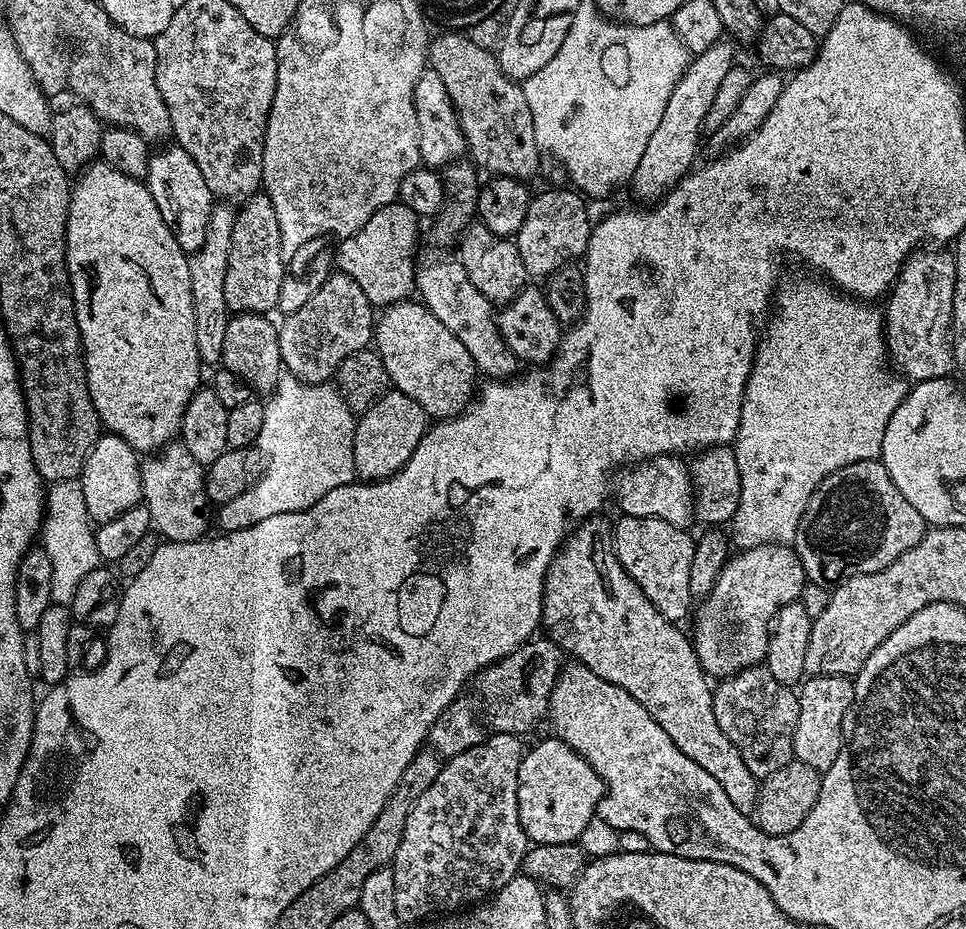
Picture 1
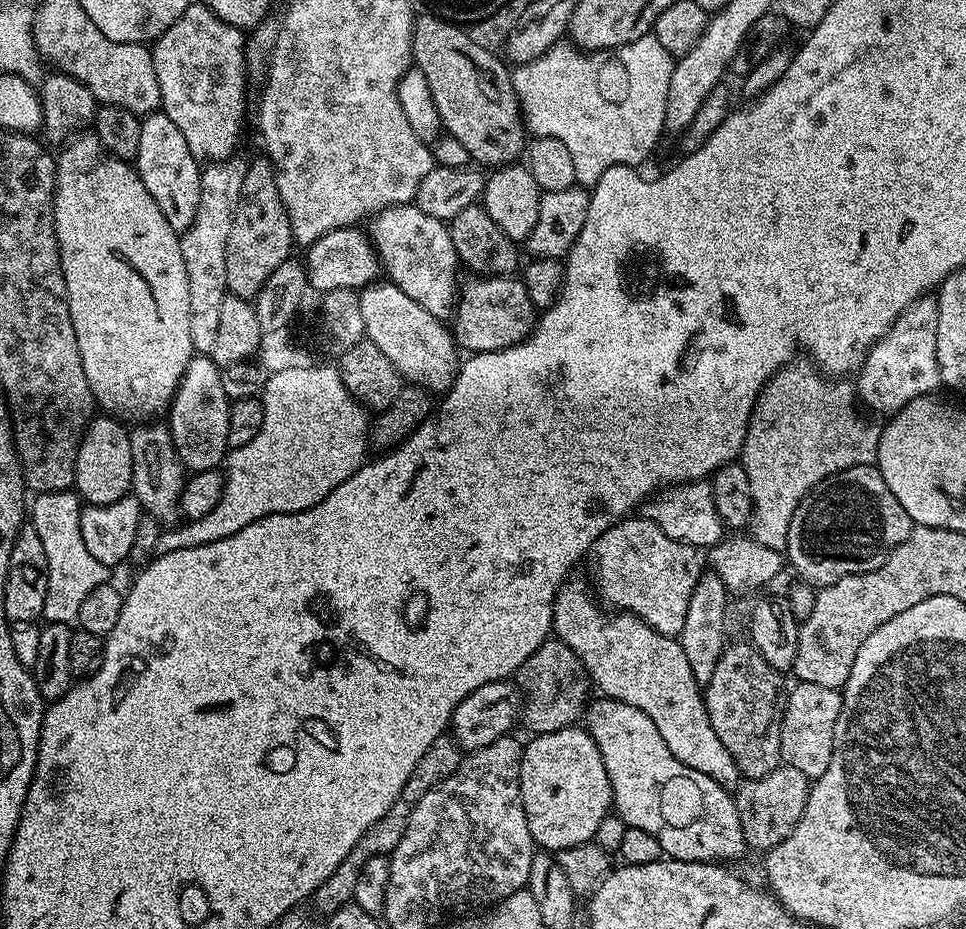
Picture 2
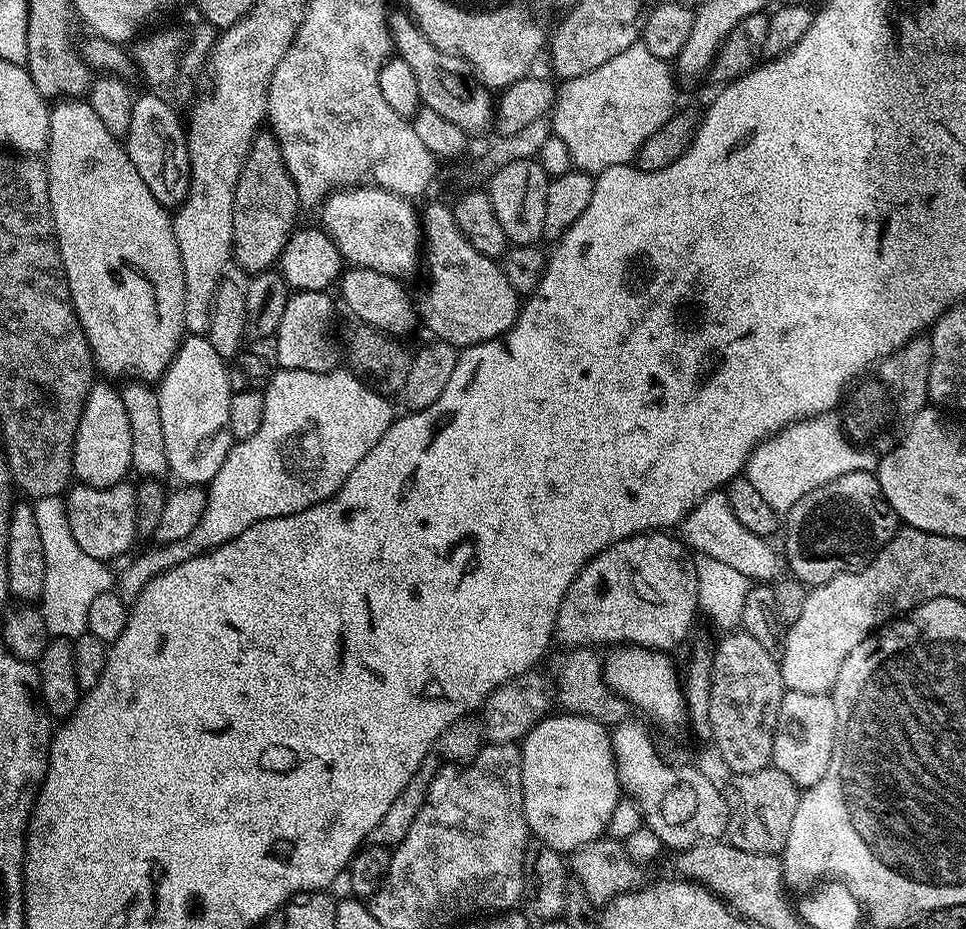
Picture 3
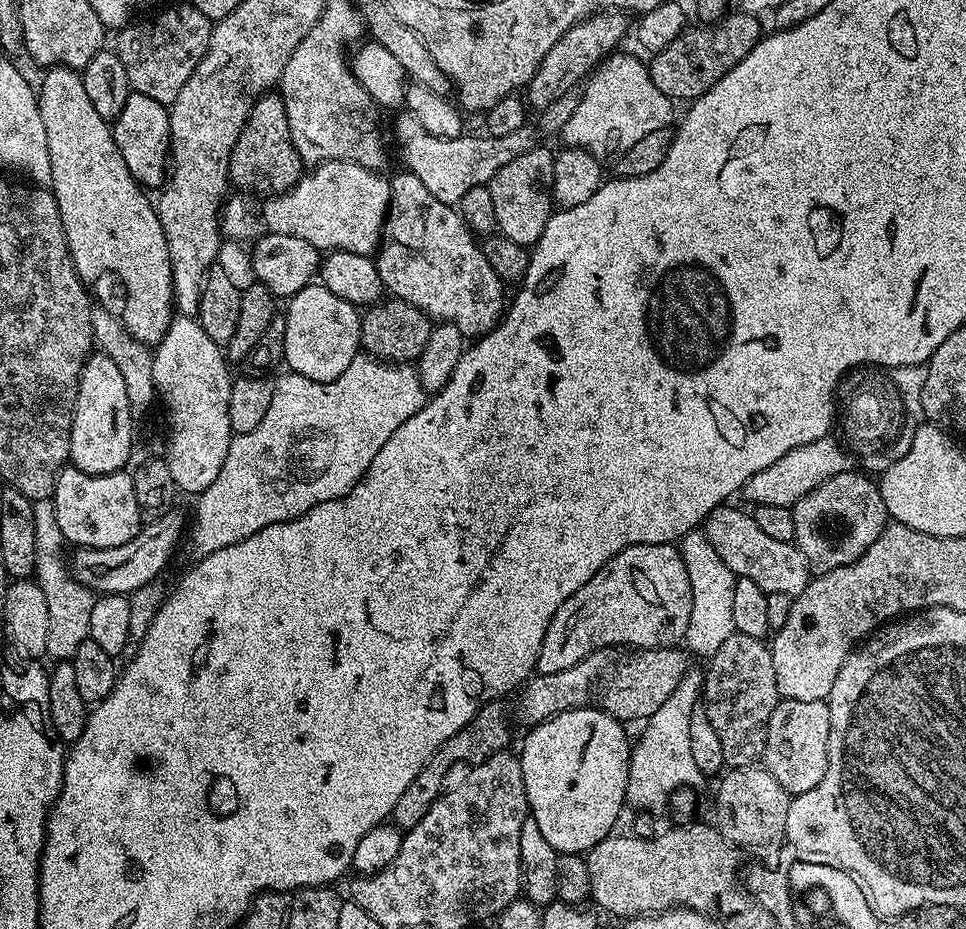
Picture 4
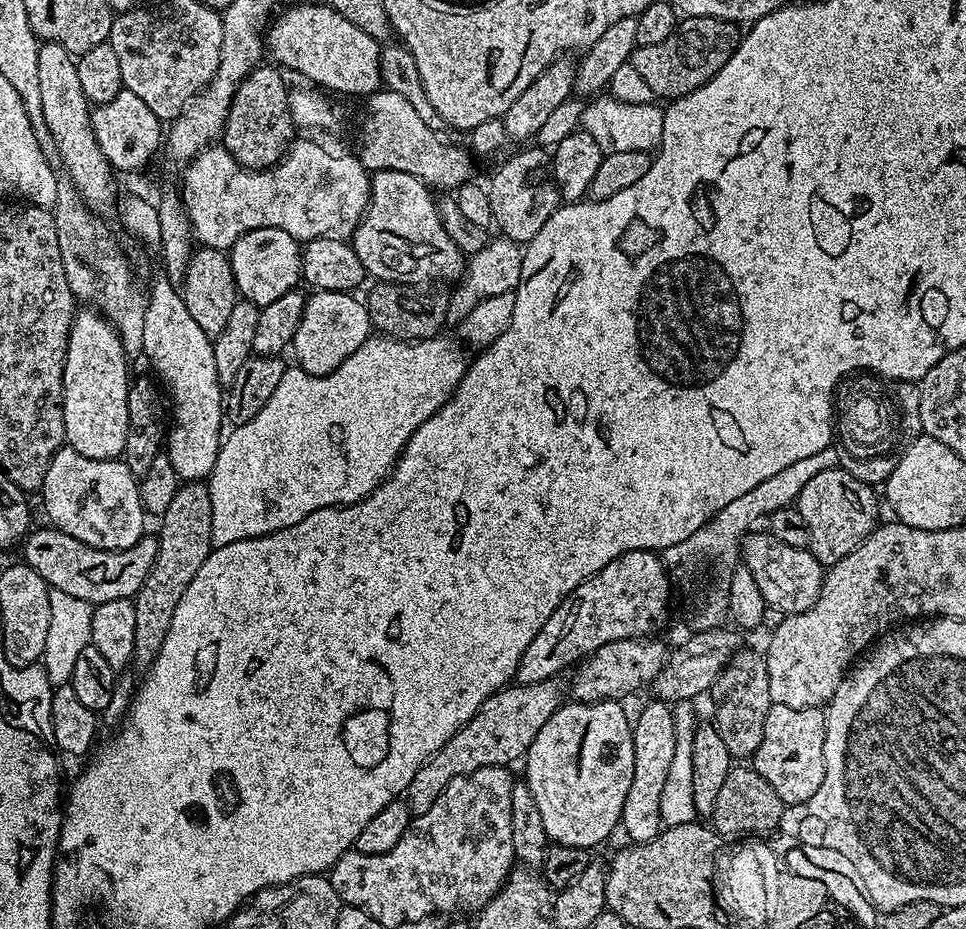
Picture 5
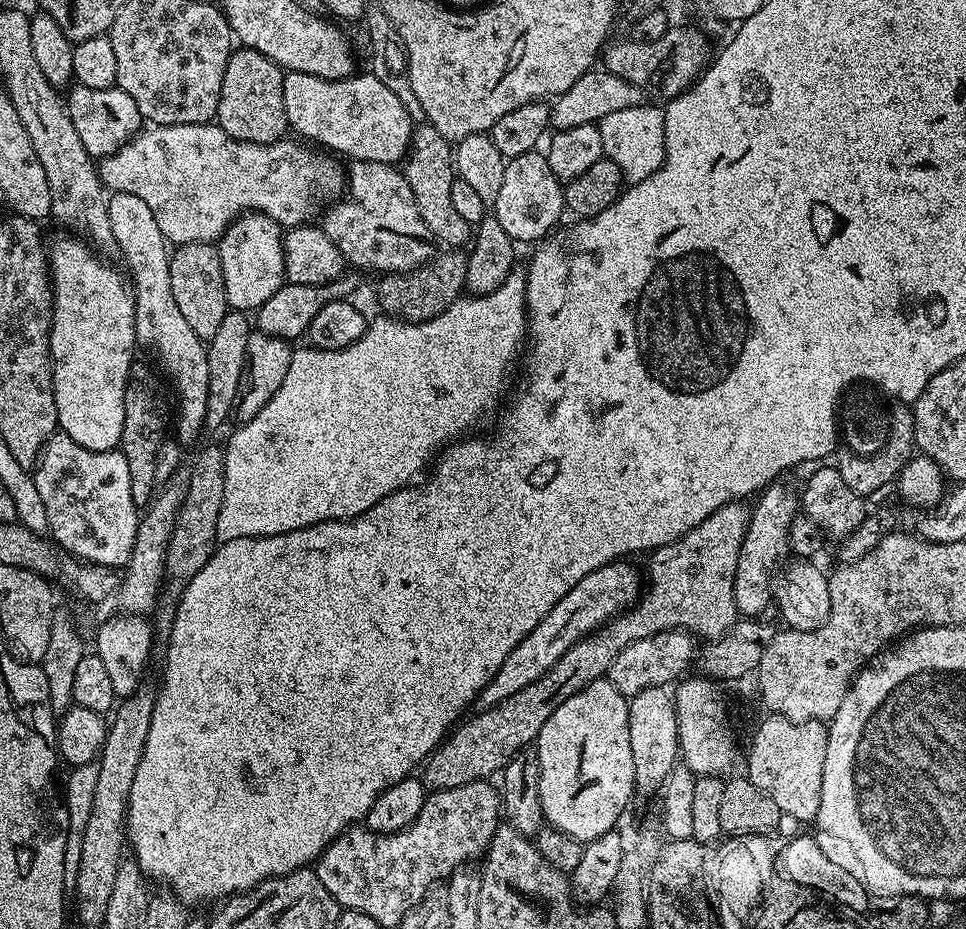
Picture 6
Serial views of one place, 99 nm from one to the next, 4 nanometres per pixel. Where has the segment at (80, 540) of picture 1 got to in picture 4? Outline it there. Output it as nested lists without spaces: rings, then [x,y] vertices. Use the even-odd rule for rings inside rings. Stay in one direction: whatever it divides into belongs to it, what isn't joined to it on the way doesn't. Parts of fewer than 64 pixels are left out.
[[[51,500],[34,503],[34,546],[36,547],[36,570],[34,579],[46,594],[46,610],[50,613],[50,631],[46,634],[46,653],[53,661],[71,660],[74,650],[88,639],[90,610],[94,610],[97,593],[82,586],[72,577],[72,569],[66,563],[66,541],[58,530],[58,518]]]

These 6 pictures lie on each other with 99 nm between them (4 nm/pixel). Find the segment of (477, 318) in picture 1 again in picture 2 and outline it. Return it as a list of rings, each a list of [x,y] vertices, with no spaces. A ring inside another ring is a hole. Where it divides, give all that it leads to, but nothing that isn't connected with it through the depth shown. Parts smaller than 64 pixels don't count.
[[[415,203],[395,204],[389,208],[384,208],[377,212],[371,221],[370,235],[372,244],[380,256],[380,262],[387,279],[402,290],[402,294],[407,294],[409,298],[414,298],[422,310],[430,310],[437,318],[447,321],[453,315],[458,299],[458,283],[456,284],[456,268],[461,267],[460,260],[456,257],[454,242],[448,233],[448,225],[443,220],[424,214],[416,207]]]

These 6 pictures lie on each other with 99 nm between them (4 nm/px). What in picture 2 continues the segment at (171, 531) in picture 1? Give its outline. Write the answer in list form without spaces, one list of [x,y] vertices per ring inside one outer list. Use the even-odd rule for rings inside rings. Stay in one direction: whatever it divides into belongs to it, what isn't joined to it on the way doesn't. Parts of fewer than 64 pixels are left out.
[[[144,422],[141,428],[129,431],[130,454],[132,455],[131,491],[140,499],[140,507],[147,515],[161,522],[177,519],[180,510],[180,495],[184,489],[186,469],[172,441],[169,425]]]

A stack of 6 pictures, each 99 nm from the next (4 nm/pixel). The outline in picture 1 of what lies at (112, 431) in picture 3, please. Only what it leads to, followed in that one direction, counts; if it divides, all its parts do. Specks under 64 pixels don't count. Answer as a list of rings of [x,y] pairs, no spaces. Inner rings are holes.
[[[102,434],[96,439],[78,479],[86,498],[86,510],[97,525],[126,514],[126,510],[143,501],[141,463],[141,457],[121,436]]]

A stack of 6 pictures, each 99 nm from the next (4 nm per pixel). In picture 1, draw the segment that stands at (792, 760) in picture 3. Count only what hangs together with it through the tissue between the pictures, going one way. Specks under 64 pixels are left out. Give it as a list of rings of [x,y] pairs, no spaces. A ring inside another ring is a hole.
[[[808,676],[799,685],[800,709],[792,747],[795,759],[814,767],[821,774],[834,766],[834,758],[838,758],[844,745],[844,719],[853,698],[854,683],[846,676]]]

